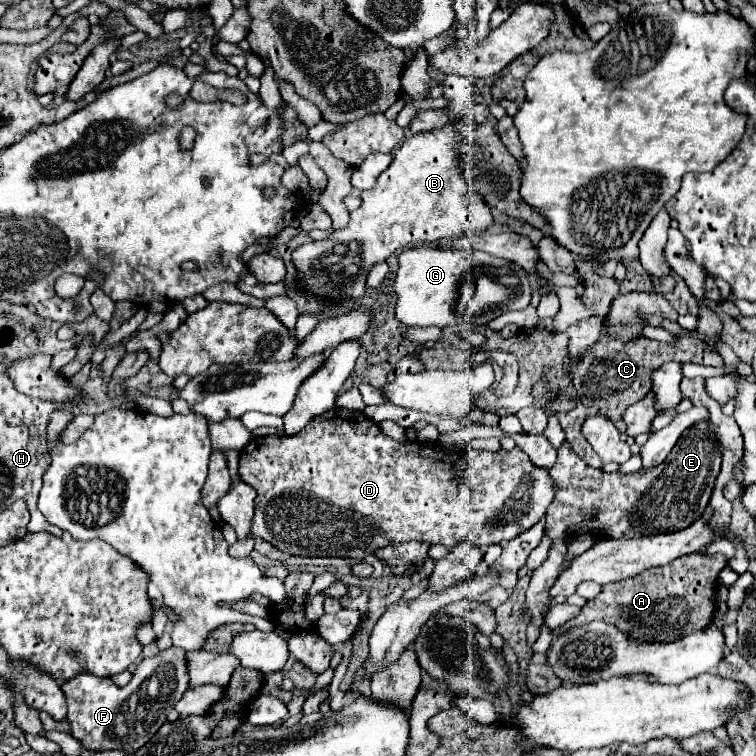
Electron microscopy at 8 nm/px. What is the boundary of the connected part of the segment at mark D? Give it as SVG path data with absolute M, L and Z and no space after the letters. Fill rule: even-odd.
M333 408L325 412L323 416L317 416L315 420L309 422L309 426L295 434L295 436L263 436L263 438L253 438L243 450L239 458L239 474L245 484L255 488L255 516L253 516L253 534L267 540L281 552L293 554L293 556L337 556L337 558L355 558L363 560L369 554L375 554L379 548L385 548L389 544L401 544L409 540L419 540L419 542L429 542L429 544L443 544L445 548L453 548L455 544L469 542L479 548L491 546L491 544L503 544L537 524L545 516L545 508L551 504L555 496L553 480L545 468L537 468L529 462L527 454L521 452L519 448L513 450L499 450L499 452L485 452L485 450L471 450L471 452L453 452L447 448L435 448L441 446L437 440L435 442L419 442L413 440L409 444L401 444L393 440L391 436L383 434L381 428L369 420L363 412L353 412L345 408ZM455 478L463 478L461 484L455 482Z

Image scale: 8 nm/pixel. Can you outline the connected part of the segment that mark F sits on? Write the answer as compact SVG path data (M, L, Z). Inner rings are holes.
M175 646L143 660L125 688L115 688L111 678L99 678L83 672L63 684L69 710L67 720L71 718L71 736L77 738L85 750L103 752L119 748L133 754L153 738L185 690L185 652Z

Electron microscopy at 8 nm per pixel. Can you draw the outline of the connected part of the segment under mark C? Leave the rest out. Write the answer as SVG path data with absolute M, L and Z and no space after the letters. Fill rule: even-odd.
M531 328L527 330L527 334L523 332L515 338L503 340L503 344L509 352L515 352L519 360L519 386L515 394L531 394L533 386L539 380L551 384L551 390L555 390L555 416L559 418L561 428L565 430L565 438L575 454L579 454L579 428L587 416L605 414L607 420L611 420L619 430L623 430L623 412L649 392L649 376L661 364L675 360L681 364L695 362L703 366L721 366L723 362L721 356L709 352L709 348L701 344L701 340L691 336L679 338L673 344L647 338L627 340L627 344L623 344L621 340L611 340L611 336L601 336L587 352L583 352L579 362L571 362L569 340L565 334L559 332L553 334Z

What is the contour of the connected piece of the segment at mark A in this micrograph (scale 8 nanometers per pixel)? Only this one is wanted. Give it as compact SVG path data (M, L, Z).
M693 552L673 560L667 566L649 568L635 578L607 584L595 600L583 606L577 618L563 626L563 630L593 620L603 620L625 632L631 632L635 638L665 642L697 632L699 628L707 628L711 624L711 616L717 610L717 596L711 582L719 578L719 572L725 568L725 564L725 554L707 556L701 552Z

